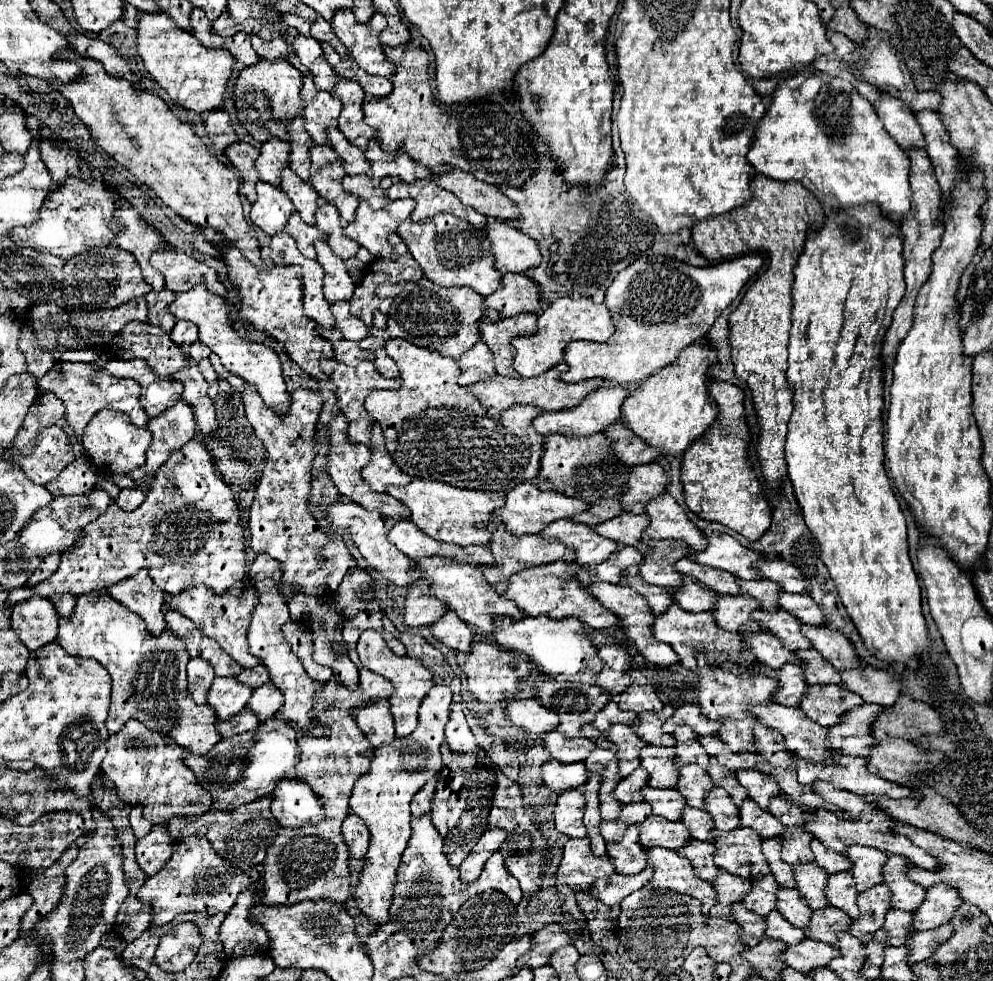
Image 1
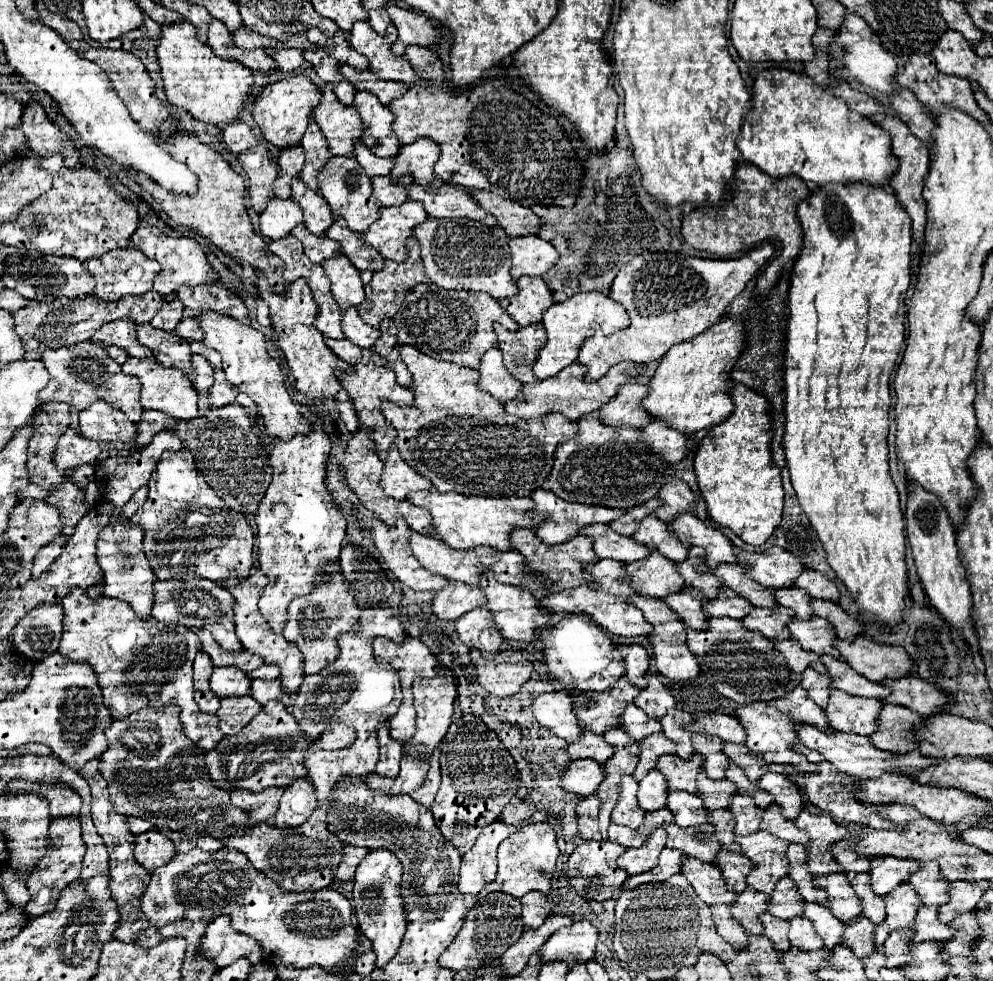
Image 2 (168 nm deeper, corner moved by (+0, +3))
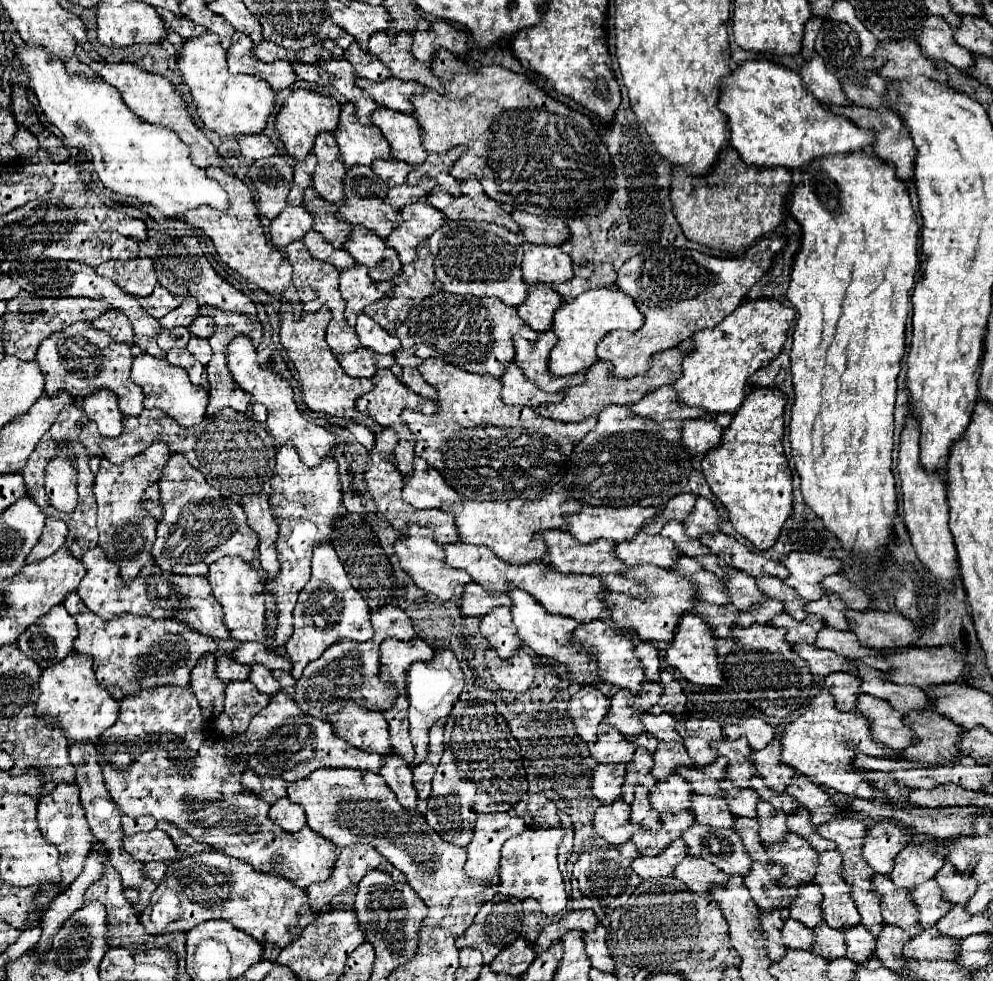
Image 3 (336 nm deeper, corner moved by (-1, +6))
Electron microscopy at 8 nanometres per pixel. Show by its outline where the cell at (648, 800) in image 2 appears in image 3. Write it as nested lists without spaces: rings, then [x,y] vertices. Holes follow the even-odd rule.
[[[668,777],[666,781],[658,781],[656,789],[650,793],[650,803],[658,813],[676,813],[676,811],[688,811],[692,797],[692,785],[680,777]]]

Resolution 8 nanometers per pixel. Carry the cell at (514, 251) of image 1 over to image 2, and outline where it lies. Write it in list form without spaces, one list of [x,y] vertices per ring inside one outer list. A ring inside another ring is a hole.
[[[535,234],[517,236],[509,240],[511,248],[511,276],[519,278],[523,274],[541,276],[557,262],[557,250]]]

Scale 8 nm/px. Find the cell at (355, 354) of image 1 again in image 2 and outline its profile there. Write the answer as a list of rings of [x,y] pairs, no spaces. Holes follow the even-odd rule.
[[[325,338],[325,344],[345,362],[349,364],[357,364],[357,362],[375,362],[375,364],[381,364],[383,360],[373,354],[371,350],[363,350],[363,348],[357,348],[355,344],[351,344],[347,338],[341,338],[341,340],[333,340],[333,338]]]

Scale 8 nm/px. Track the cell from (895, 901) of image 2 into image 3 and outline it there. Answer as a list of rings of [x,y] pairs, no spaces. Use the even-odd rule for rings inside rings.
[[[926,881],[920,887],[916,887],[914,901],[918,901],[918,907],[920,907],[918,929],[934,927],[936,921],[942,919],[952,909],[952,903],[948,899],[944,899],[942,889],[938,887],[936,881]]]

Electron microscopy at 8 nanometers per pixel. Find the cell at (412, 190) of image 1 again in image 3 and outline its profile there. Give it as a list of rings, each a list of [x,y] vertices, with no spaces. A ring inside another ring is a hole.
[[[471,177],[460,181],[462,195],[456,197],[448,209],[444,209],[444,215],[448,219],[472,219],[472,221],[486,221],[486,223],[496,223],[500,227],[510,229],[512,233],[518,233],[520,227],[516,221],[510,217],[510,213],[490,199],[482,185],[476,178]]]

